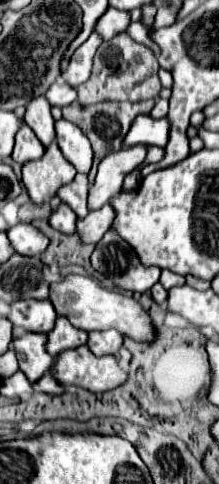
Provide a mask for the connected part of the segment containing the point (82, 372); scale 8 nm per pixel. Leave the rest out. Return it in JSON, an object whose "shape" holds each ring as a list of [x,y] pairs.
{"shape":[[[87,346],[65,350],[55,358],[51,376],[61,386],[79,386],[93,394],[107,392],[125,382],[127,374],[115,356],[95,356]]]}

